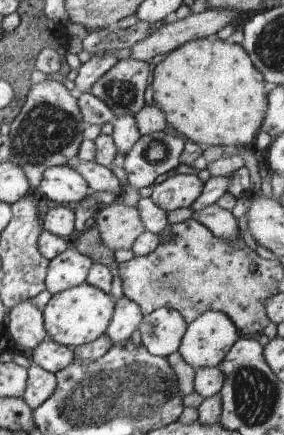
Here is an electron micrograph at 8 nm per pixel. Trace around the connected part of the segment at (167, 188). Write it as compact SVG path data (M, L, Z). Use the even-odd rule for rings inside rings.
M176 173L153 187L151 199L165 211L190 209L202 194L203 183L196 173Z

